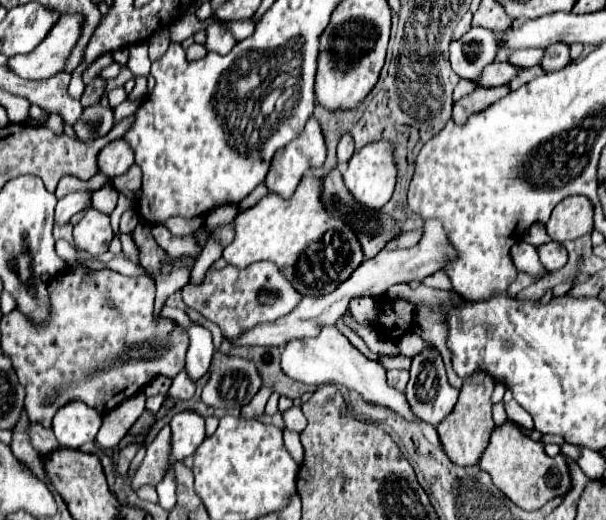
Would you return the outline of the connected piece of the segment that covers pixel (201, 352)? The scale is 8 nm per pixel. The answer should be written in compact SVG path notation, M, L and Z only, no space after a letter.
M165 308L163 316L173 318L175 322L179 322L183 328L187 328L189 332L189 350L187 350L187 372L189 376L203 376L209 370L209 362L213 356L213 342L211 342L211 332L207 328L203 328L201 324L195 324L185 312L181 310L173 310L173 308Z

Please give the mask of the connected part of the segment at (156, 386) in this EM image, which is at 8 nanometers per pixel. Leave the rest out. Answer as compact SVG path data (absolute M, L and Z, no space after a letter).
M157 376L154 378L144 389L146 397L155 395L166 395L168 392L172 380L165 376Z

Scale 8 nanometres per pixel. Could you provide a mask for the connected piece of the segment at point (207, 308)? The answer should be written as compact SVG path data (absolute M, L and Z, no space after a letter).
M255 262L243 270L235 266L225 266L223 270L209 270L199 286L189 282L183 288L185 304L201 312L207 320L219 324L227 340L237 340L245 330L289 314L297 306L297 302L301 302L301 298L303 296L297 294L297 290L277 270L273 262Z

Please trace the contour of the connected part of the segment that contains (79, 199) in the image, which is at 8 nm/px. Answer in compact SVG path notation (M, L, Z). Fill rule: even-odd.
M75 192L75 194L63 196L55 208L55 224L59 224L59 226L67 224L73 214L83 210L87 200L89 200L89 192Z

